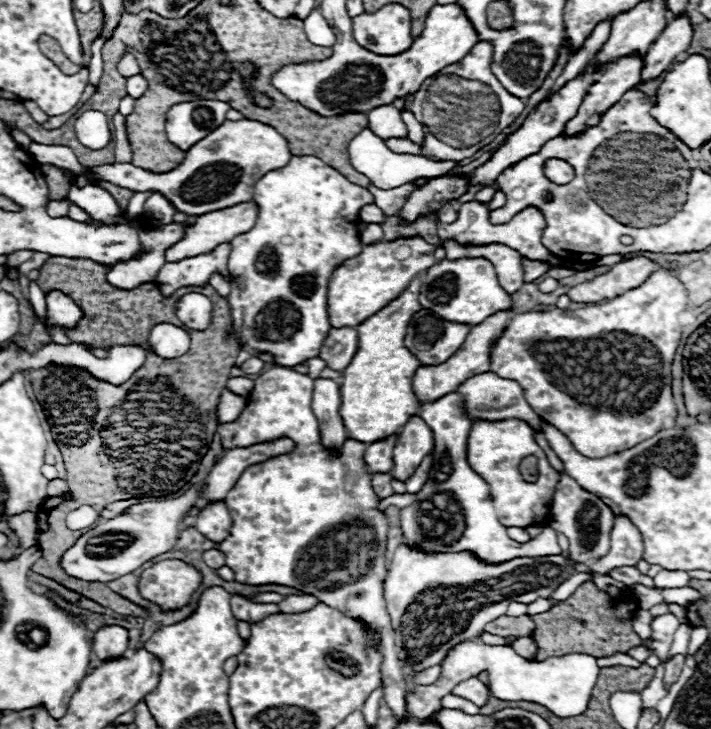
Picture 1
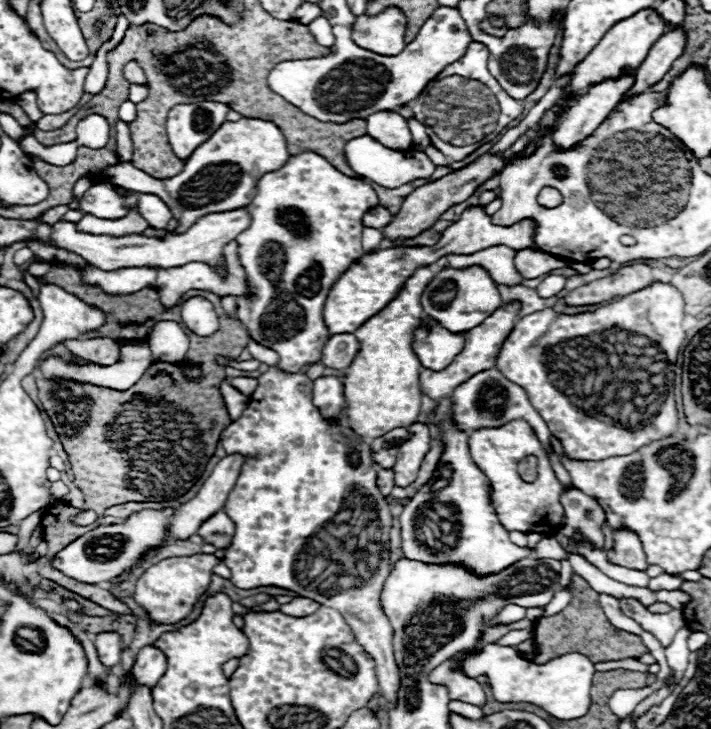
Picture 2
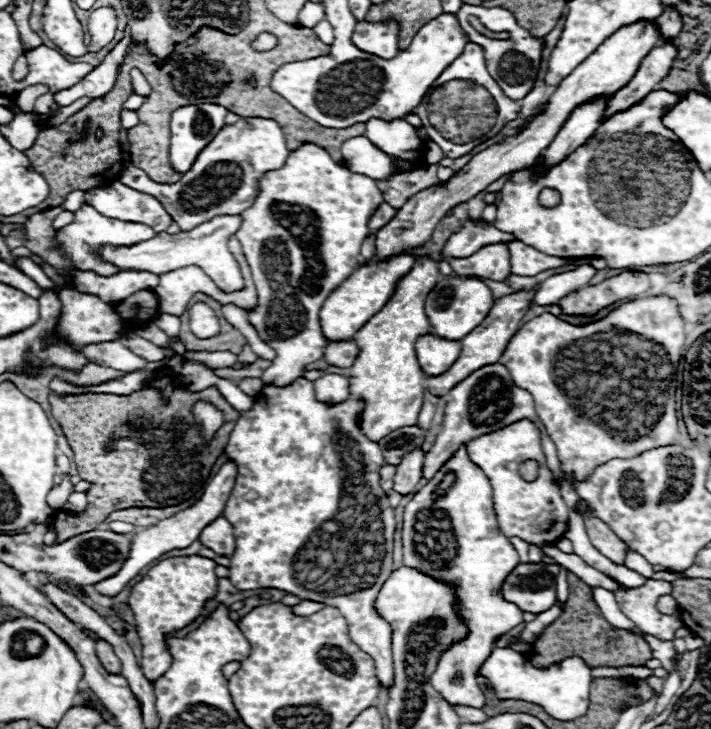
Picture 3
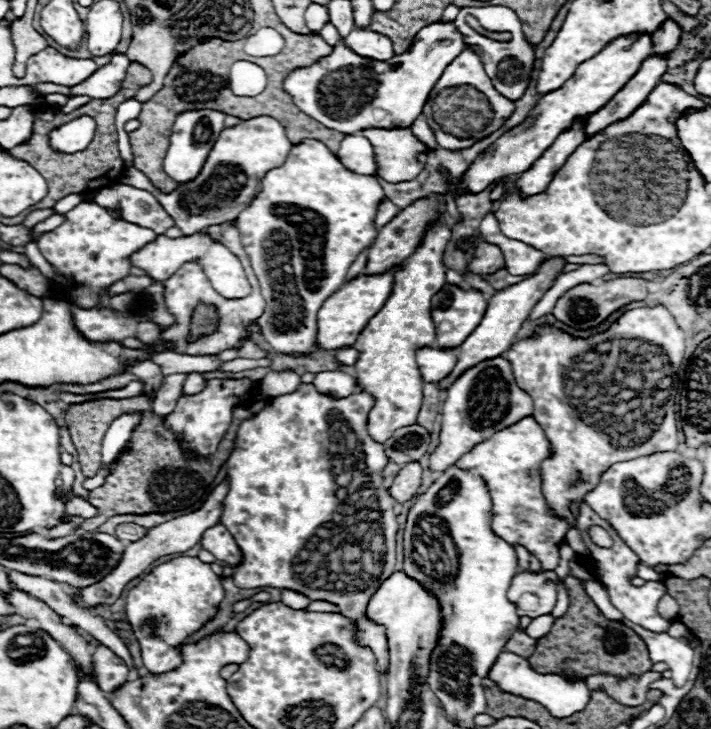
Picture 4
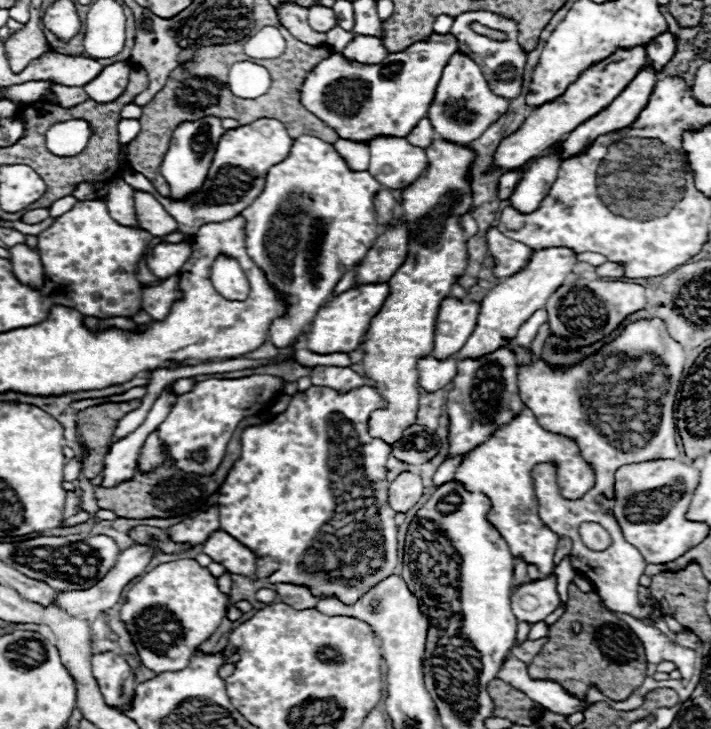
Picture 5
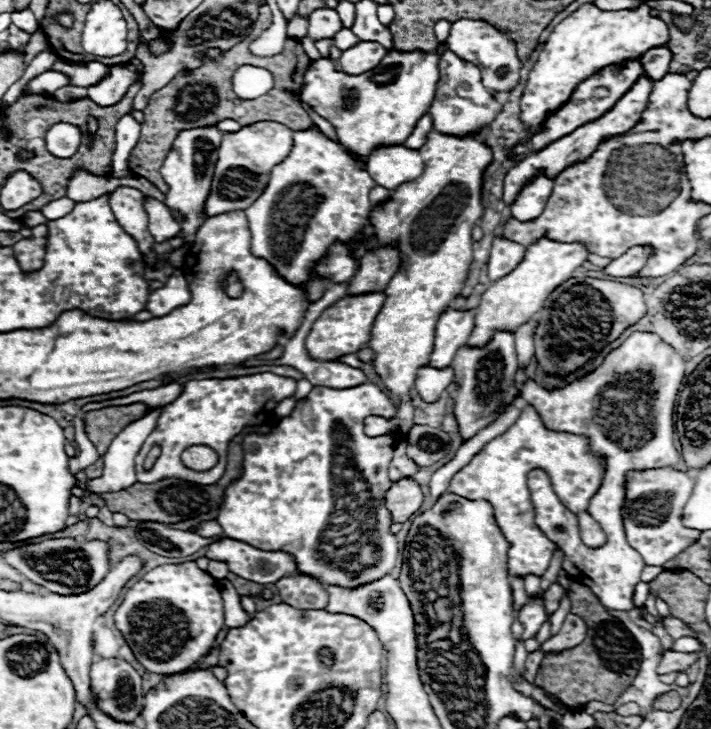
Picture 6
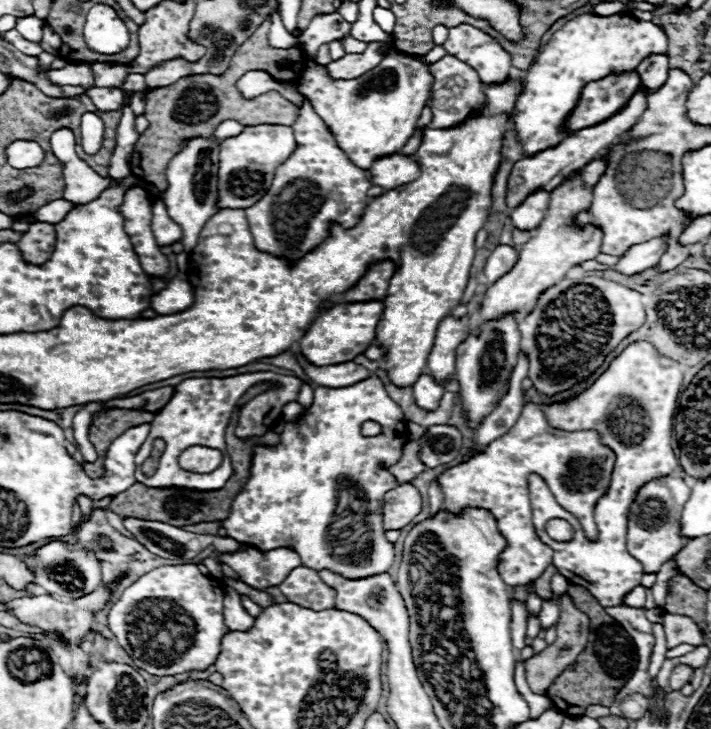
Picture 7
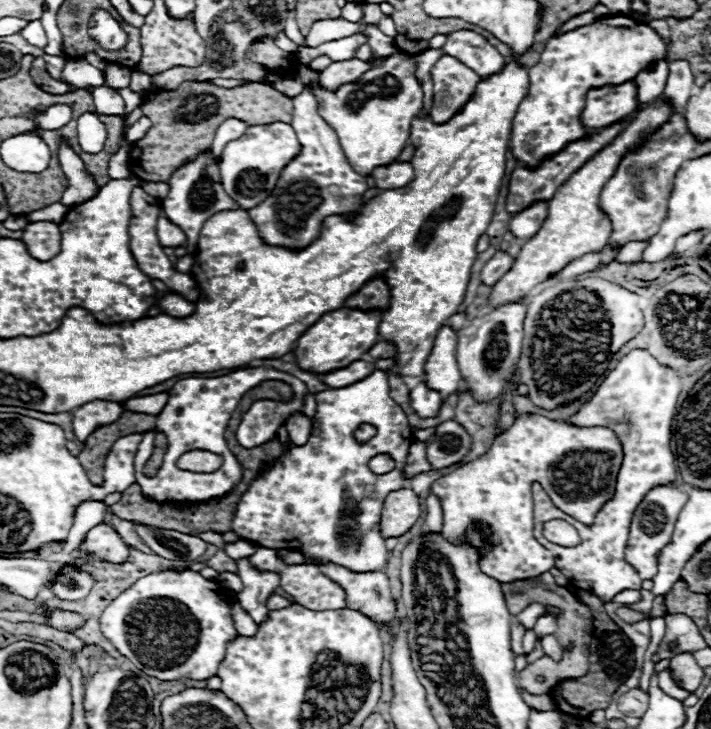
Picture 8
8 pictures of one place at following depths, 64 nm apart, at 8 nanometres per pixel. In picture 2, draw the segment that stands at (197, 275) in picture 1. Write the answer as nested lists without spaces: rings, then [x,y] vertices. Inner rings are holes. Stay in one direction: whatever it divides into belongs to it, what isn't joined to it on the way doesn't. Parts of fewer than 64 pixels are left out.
[[[234,240],[224,246],[224,260],[226,260],[228,274],[230,274],[226,278],[222,278],[216,270],[212,270],[204,262],[188,262],[184,266],[160,270],[158,278],[156,278],[156,290],[160,292],[160,300],[164,300],[164,304],[168,304],[168,306],[174,306],[182,298],[182,294],[186,294],[188,290],[210,290],[210,292],[214,292],[218,296],[224,296],[224,294],[242,296],[242,294],[246,294],[248,292],[248,288],[246,288],[246,274],[244,274],[242,266],[240,266],[240,262],[236,258],[236,250],[238,250],[238,244]]]

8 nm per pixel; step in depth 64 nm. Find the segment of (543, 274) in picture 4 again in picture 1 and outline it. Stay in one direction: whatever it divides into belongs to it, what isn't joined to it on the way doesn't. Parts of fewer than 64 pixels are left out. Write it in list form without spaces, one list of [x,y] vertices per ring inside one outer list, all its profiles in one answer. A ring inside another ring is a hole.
[[[496,312],[496,316],[488,316],[484,322],[476,324],[470,330],[464,344],[446,362],[438,364],[438,366],[430,366],[430,364],[418,366],[418,370],[414,374],[414,380],[412,380],[412,390],[414,390],[416,398],[420,402],[432,402],[432,400],[436,400],[436,398],[440,398],[448,392],[454,392],[470,376],[488,372],[490,370],[490,344],[502,334],[508,320],[510,320],[510,312]]]

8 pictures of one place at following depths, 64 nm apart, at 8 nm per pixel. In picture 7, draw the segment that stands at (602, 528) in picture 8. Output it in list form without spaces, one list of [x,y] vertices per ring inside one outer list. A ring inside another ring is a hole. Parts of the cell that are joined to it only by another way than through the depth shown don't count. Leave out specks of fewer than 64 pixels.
[[[636,340],[608,364],[592,386],[566,400],[542,402],[540,406],[550,426],[560,430],[598,430],[602,444],[616,454],[610,488],[594,506],[600,536],[596,542],[586,540],[578,520],[556,502],[548,484],[538,474],[528,476],[536,534],[554,550],[558,572],[570,582],[588,588],[604,608],[624,604],[624,596],[634,588],[634,556],[626,550],[626,524],[636,488],[646,484],[650,476],[666,476],[678,468],[678,458],[672,450],[672,422],[682,378],[682,364],[658,354],[650,342]],[[552,518],[566,520],[574,528],[574,538],[568,542],[552,540],[546,534],[546,522]]]

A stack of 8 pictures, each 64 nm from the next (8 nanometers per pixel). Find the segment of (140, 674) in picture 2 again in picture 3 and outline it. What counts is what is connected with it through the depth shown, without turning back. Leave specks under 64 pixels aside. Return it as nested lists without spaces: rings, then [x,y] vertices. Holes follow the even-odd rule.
[[[178,556],[168,558],[152,566],[144,578],[132,588],[128,604],[132,606],[138,618],[138,634],[142,638],[142,674],[154,682],[160,678],[172,664],[172,656],[166,650],[166,634],[180,630],[194,622],[204,608],[204,602],[216,594],[216,562],[204,556]]]

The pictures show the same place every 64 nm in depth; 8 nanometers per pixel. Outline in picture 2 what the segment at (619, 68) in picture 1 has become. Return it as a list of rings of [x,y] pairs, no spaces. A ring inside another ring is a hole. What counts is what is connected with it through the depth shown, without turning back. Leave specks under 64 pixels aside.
[[[624,72],[620,78],[606,78],[604,82],[588,88],[588,92],[584,96],[580,96],[580,100],[564,114],[558,132],[552,136],[556,140],[556,144],[560,144],[560,148],[568,150],[572,148],[572,144],[588,138],[592,134],[592,130],[598,128],[600,122],[606,120],[608,112],[612,112],[612,108],[616,108],[616,104],[622,100],[624,92],[628,92],[634,86],[634,72]]]

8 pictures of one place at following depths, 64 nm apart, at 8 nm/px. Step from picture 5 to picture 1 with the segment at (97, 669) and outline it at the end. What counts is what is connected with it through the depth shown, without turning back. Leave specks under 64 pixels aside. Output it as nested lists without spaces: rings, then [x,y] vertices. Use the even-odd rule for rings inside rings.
[[[102,626],[94,634],[94,652],[100,660],[122,656],[128,650],[128,630],[122,626]]]

